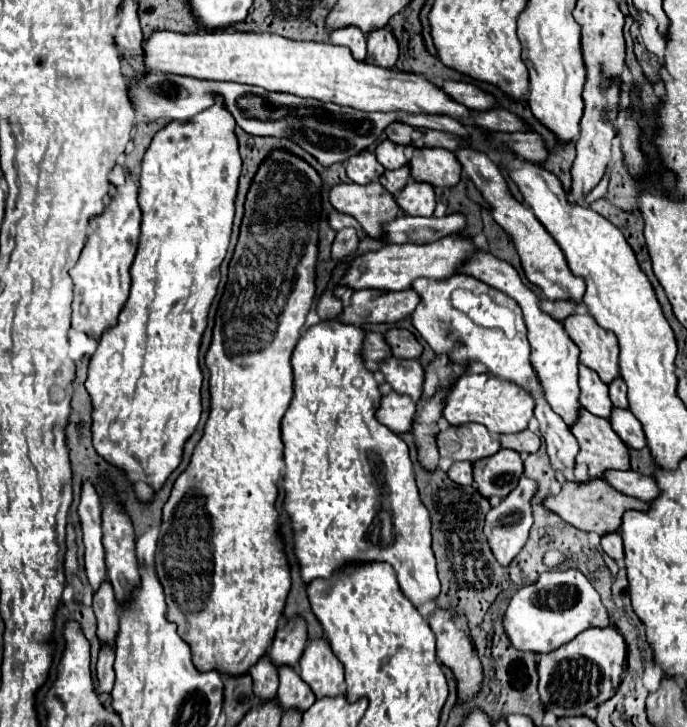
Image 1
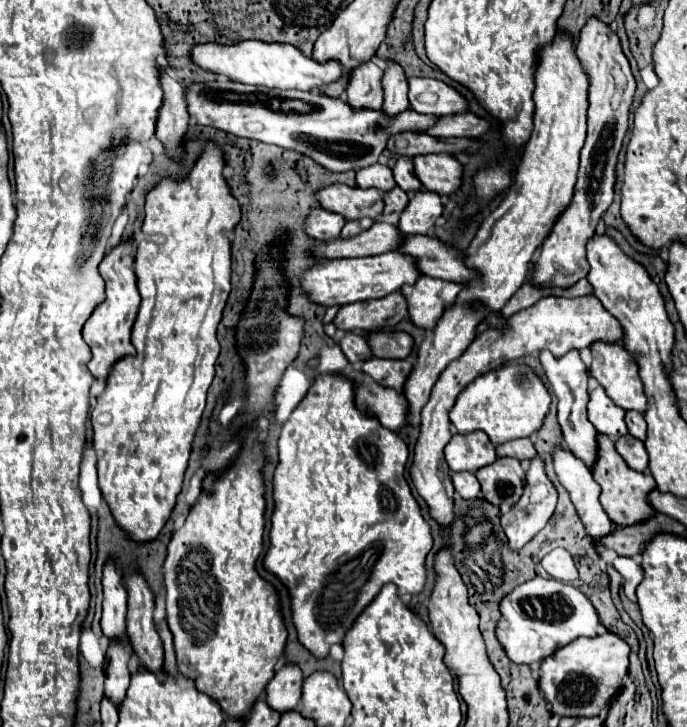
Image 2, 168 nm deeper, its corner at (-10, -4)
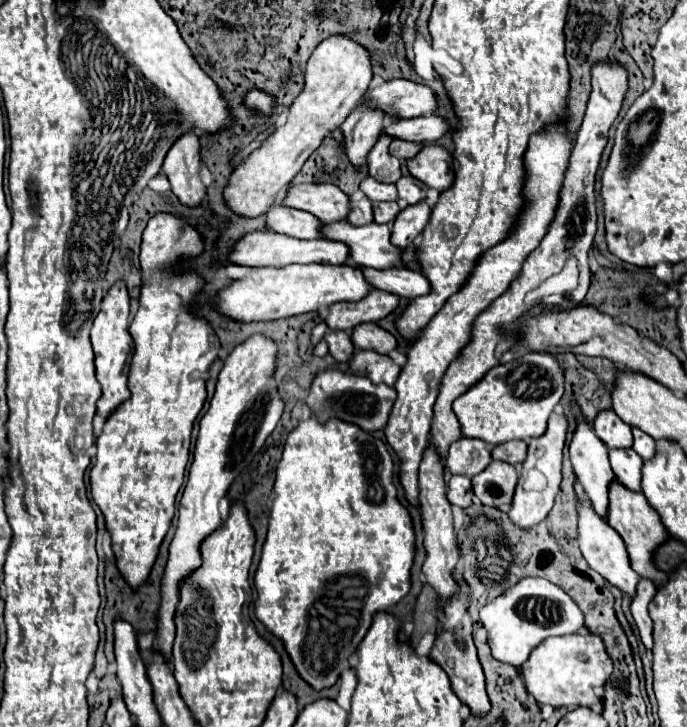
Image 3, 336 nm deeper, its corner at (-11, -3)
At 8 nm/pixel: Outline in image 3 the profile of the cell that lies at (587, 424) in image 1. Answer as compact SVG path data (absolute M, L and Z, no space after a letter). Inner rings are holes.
M616 478L610 484L608 498L610 498L610 502L608 502L608 524L622 536L622 540L626 544L626 550L628 550L628 556L630 556L632 568L640 576L652 578L656 582L656 586L660 586L666 580L666 574L656 570L654 564L652 564L654 548L668 538L668 530L660 522L660 516L656 514L656 510L652 510L650 502L644 498L642 492L634 492L634 490L628 490L626 486L620 486L620 482L616 482Z

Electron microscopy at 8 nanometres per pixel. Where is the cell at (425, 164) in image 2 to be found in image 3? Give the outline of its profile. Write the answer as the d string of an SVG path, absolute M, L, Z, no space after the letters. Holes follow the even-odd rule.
M424 146L416 158L408 160L408 170L414 178L438 192L454 182L454 158L442 146Z

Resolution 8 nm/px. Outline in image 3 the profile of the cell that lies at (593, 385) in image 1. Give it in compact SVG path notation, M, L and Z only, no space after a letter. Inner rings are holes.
M600 410L600 416L594 422L596 436L608 448L630 448L632 446L632 432L630 426L620 420L614 410Z

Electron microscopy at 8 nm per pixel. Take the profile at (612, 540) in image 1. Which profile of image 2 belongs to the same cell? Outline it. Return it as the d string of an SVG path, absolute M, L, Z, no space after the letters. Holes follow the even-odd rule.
M617 557L613 567L623 575L625 579L625 595L631 603L637 603L637 597L635 597L635 589L637 585L643 581L643 567L639 563L639 559L623 559L623 557Z

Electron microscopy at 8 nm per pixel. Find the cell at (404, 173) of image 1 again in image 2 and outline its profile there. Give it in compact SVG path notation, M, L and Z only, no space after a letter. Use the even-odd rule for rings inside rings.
M399 187L383 193L383 203L385 203L385 209L383 213L401 213L405 207L407 207L407 193L405 191L399 191Z

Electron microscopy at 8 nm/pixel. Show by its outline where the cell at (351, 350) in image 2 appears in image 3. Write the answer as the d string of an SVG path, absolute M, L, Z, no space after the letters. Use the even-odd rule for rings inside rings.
M328 332L324 336L324 340L330 346L330 354L338 360L338 362L348 362L354 354L354 344L350 340L350 336L346 332Z

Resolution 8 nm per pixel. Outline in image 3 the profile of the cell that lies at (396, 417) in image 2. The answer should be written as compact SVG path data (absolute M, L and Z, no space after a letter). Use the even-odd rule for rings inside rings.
M340 370L318 372L312 382L310 394L306 398L310 410L318 416L320 422L326 422L328 418L340 418L362 426L362 430L366 432L386 428L394 400L396 400L396 390L392 386L372 384L368 378L356 376L352 372L340 372Z

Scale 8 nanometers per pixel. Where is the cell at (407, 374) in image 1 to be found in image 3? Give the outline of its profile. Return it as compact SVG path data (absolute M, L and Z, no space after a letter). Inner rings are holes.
M356 350L348 366L356 376L366 376L370 378L370 382L376 382L376 384L384 382L388 386L394 386L402 370L400 366L394 364L390 356L378 354L374 350Z

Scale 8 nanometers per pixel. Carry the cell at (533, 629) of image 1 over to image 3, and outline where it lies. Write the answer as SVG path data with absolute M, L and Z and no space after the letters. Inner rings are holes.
M524 578L510 586L480 610L480 620L488 632L492 656L516 668L520 668L528 660L528 654L548 636L576 634L584 628L584 614L578 604L558 584L546 578Z

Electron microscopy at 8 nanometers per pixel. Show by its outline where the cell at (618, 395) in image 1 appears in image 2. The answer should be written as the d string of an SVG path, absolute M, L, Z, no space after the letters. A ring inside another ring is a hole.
M627 411L625 421L627 421L627 427L629 427L629 433L631 433L635 439L645 441L645 437L647 437L647 423L645 423L643 415L639 415L637 411Z

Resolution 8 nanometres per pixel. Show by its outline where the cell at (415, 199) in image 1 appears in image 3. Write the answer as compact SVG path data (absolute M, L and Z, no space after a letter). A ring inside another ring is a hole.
M418 202L416 206L406 206L394 220L392 228L392 242L400 248L410 246L424 230L424 226L430 220L430 206L424 202Z

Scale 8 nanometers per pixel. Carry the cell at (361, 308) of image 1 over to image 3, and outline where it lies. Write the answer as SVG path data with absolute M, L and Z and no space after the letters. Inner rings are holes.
M372 290L360 302L338 302L336 306L330 306L326 324L330 326L330 330L350 332L360 322L376 322L386 318L398 308L398 302L400 298L396 294Z

